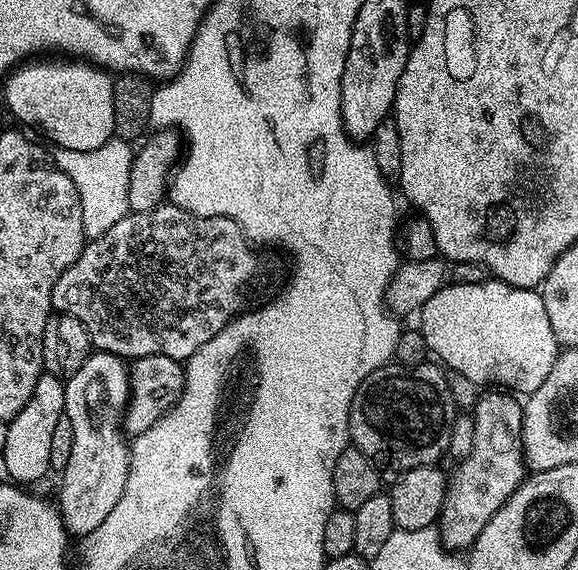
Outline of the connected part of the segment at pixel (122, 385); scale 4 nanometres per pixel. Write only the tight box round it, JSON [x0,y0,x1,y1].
[57,350,131,538]

